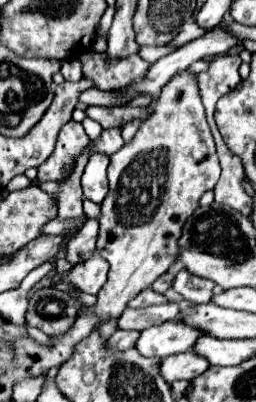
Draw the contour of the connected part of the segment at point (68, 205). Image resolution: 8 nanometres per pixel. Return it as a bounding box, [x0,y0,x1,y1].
[39,151,90,219]

